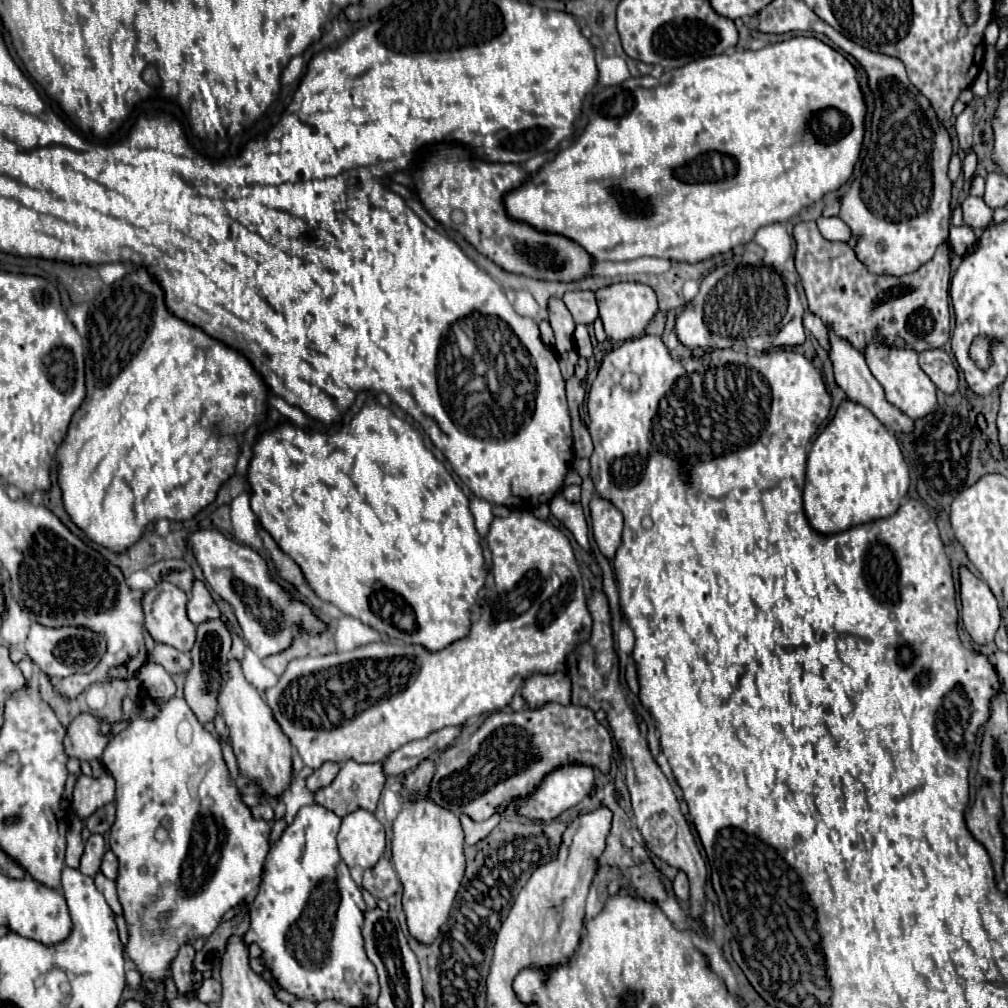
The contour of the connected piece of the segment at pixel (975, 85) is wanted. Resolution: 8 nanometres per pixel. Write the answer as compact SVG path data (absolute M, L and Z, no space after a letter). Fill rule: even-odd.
M981 69L980 73L970 87L975 96L984 97L989 93L988 90L988 73L985 69Z

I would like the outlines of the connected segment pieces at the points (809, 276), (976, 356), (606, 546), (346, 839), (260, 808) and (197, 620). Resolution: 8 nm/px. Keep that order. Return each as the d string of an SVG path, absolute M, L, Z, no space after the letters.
M814 221L798 223L792 231L796 239L796 271L808 297L808 307L824 323L848 339L856 349L864 349L874 333L880 333L888 345L910 347L914 351L942 347L950 339L950 313L948 313L948 287L950 287L950 257L948 245L940 245L936 255L920 267L920 271L904 277L880 277L868 273L868 269L856 259L854 251L846 243L828 243Z
M976 337L970 345L970 357L976 363L976 367L980 369L988 369L992 365L992 347L994 347L994 339L990 337Z
M600 495L592 497L590 513L592 513L592 533L596 545L604 557L612 559L616 549L620 547L622 513L608 499L602 499Z
M356 809L342 819L338 849L348 867L360 865L362 869L372 869L382 857L384 847L384 827L374 817L374 813L366 809Z
M262 803L256 807L251 808L252 814L257 819L264 819L268 822L272 822L274 819L274 811L270 804Z
M194 581L192 597L188 601L188 619L194 625L200 625L200 623L206 623L206 621L218 619L218 617L220 617L220 611L216 607L216 603L212 601L210 593L206 591L204 583L202 581Z

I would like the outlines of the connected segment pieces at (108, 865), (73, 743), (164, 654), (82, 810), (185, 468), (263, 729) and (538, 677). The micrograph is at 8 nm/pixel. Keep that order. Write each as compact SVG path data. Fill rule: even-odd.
M106 851L104 859L102 859L102 873L108 877L108 879L114 879L118 877L118 859L112 851Z
M136 707L130 719L124 721L116 721L110 725L108 733L102 733L102 721L90 713L80 713L72 725L66 731L66 739L64 739L64 749L68 757L78 757L80 761L92 761L92 759L100 759L104 747L120 733L124 731L136 717L140 717L142 707Z
M156 645L152 651L148 651L148 661L162 665L170 675L188 673L192 669L192 659L188 653L176 651L168 645Z
M102 773L98 779L80 775L74 789L72 809L80 819L88 819L96 809L114 801L114 779L110 773Z
M144 267L128 271L120 281L116 281L110 287L104 287L102 293L94 299L90 317L88 317L90 331L96 331L96 335L88 333L88 351L86 351L86 399L82 407L74 413L66 441L60 445L56 453L58 461L58 485L62 491L62 503L76 527L80 527L86 537L100 547L106 547L112 553L124 553L128 547L132 547L142 535L148 531L148 523L156 523L158 519L190 519L200 509L210 505L216 499L218 489L224 481L228 481L234 475L236 459L238 459L238 441L236 433L244 431L252 423L256 423L264 413L264 397L266 387L260 375L252 369L248 359L240 355L238 351L232 351L230 347L224 347L224 343L204 335L198 327L192 327L184 323L182 319L176 319L168 313L164 307L164 293L160 291L160 285L144 271ZM172 489L184 489L184 495L172 495Z
M236 657L228 659L226 679L218 693L218 707L230 731L230 743L234 747L240 771L246 773L250 779L260 779L264 793L278 799L282 791L290 785L290 773L292 773L290 739L280 729L278 721L272 715L272 709L258 693L258 689L246 681L242 673L242 663Z
M556 671L550 675L534 673L524 679L522 697L526 701L526 709L540 709L546 703L570 703L570 679L564 671Z

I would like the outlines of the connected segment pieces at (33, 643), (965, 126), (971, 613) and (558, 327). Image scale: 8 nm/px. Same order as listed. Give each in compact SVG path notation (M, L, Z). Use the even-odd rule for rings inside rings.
M32 623L26 639L26 653L48 677L70 677L74 673L90 673L106 653L106 641L88 627L44 627Z
M966 105L966 109L956 117L956 133L958 133L960 149L966 155L972 153L972 129L974 129L974 109Z
M960 567L960 601L964 629L976 645L988 645L1000 627L1000 609L988 583Z
M550 299L550 325L556 337L556 351L564 353L574 347L574 319L560 299Z

